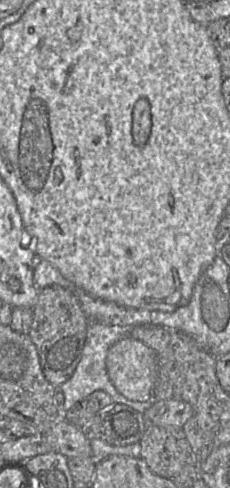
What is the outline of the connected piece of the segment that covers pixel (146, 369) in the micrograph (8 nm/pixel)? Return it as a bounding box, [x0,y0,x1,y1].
[106,336,156,401]

